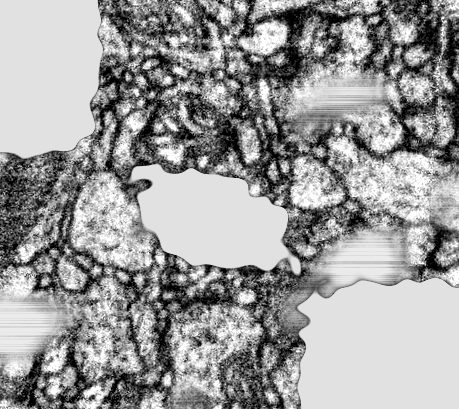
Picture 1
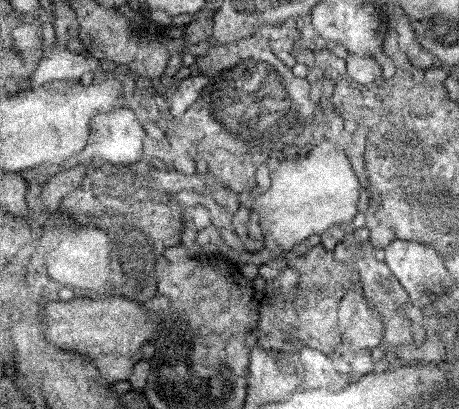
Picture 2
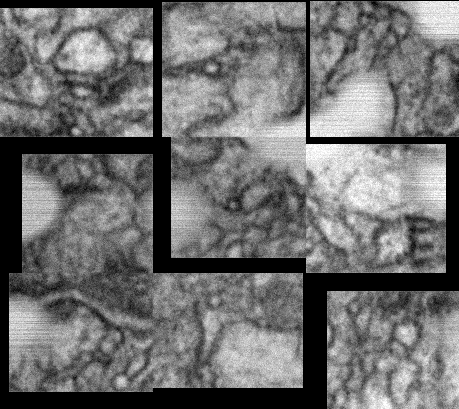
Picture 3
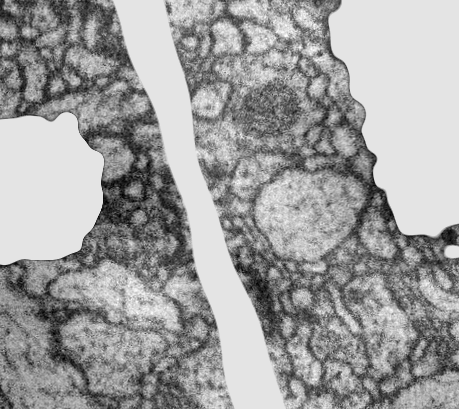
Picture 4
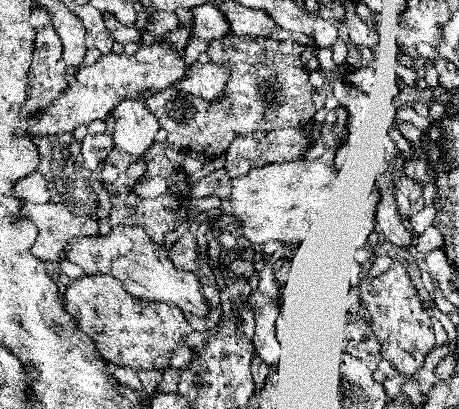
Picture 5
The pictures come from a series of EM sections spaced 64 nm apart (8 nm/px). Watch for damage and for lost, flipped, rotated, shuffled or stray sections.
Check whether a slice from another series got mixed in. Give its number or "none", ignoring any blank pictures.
none

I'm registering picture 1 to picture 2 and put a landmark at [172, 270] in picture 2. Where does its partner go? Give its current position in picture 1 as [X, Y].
[250, 312]

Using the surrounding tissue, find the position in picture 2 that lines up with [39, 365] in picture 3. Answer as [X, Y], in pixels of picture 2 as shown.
[380, 49]

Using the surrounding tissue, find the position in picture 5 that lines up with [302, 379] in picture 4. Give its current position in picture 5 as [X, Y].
[264, 366]

